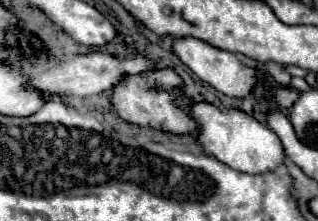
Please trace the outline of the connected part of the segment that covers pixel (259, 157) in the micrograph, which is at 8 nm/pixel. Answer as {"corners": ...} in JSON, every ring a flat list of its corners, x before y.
{"corners":[[197,102,191,108,193,118,199,124,199,144,207,154,213,154,219,162,231,166,233,170,245,174,265,174,273,172,285,160,285,150,279,136,269,128,259,124,255,118,247,116,243,110,223,112,213,104]]}

